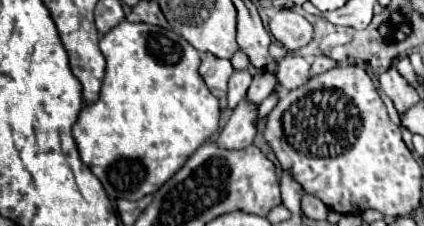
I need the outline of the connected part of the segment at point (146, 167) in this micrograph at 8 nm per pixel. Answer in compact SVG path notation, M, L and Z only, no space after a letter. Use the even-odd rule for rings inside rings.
M124 20L100 38L100 50L106 58L102 90L96 102L82 106L72 134L82 162L102 182L112 200L140 200L146 194L154 194L184 166L198 146L218 132L218 98L210 94L198 74L200 54L170 28Z

